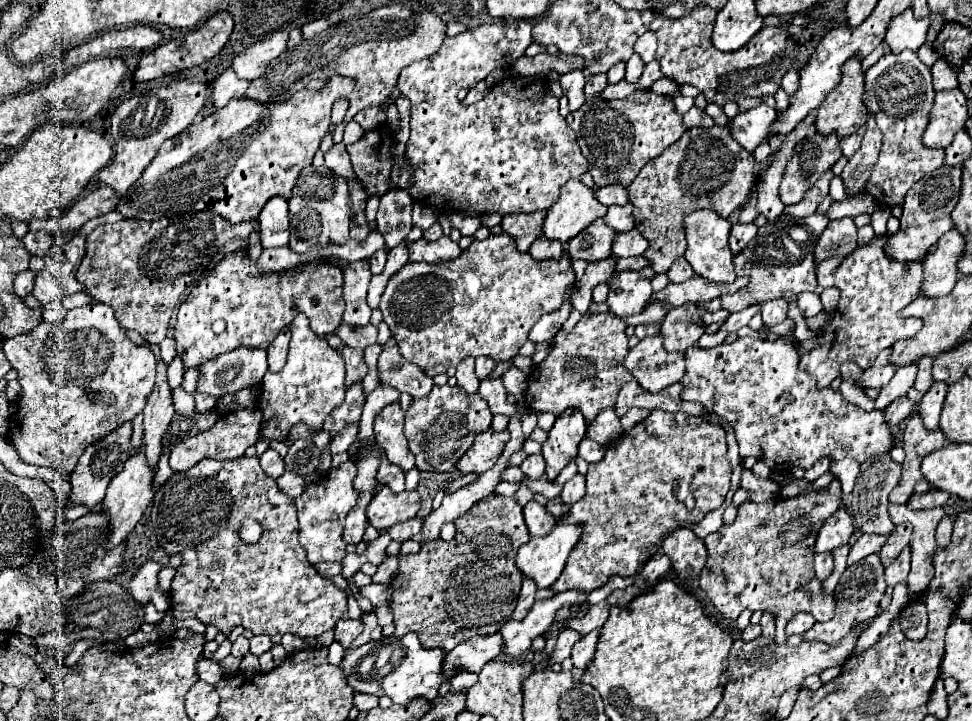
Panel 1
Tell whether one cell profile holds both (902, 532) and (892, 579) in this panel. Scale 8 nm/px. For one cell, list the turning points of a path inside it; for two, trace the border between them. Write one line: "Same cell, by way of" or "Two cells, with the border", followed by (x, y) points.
Two cells, with the border (885, 568), (894, 562), (894, 559), (900, 555), (904, 547), (909, 546)

